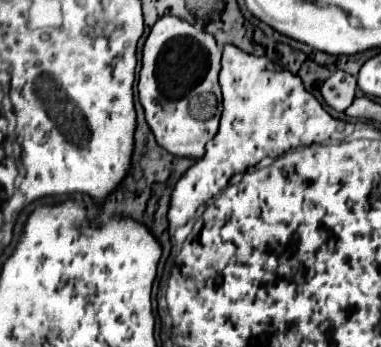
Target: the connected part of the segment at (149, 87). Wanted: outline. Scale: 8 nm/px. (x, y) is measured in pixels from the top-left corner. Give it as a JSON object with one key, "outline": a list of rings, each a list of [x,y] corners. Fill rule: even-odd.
{"outline":[[[163,16],[151,28],[141,52],[141,72],[139,72],[139,102],[145,108],[147,124],[161,148],[173,156],[199,160],[205,154],[205,144],[217,134],[221,118],[221,88],[217,82],[221,70],[221,50],[211,34],[203,28],[193,26],[177,16]]]}

